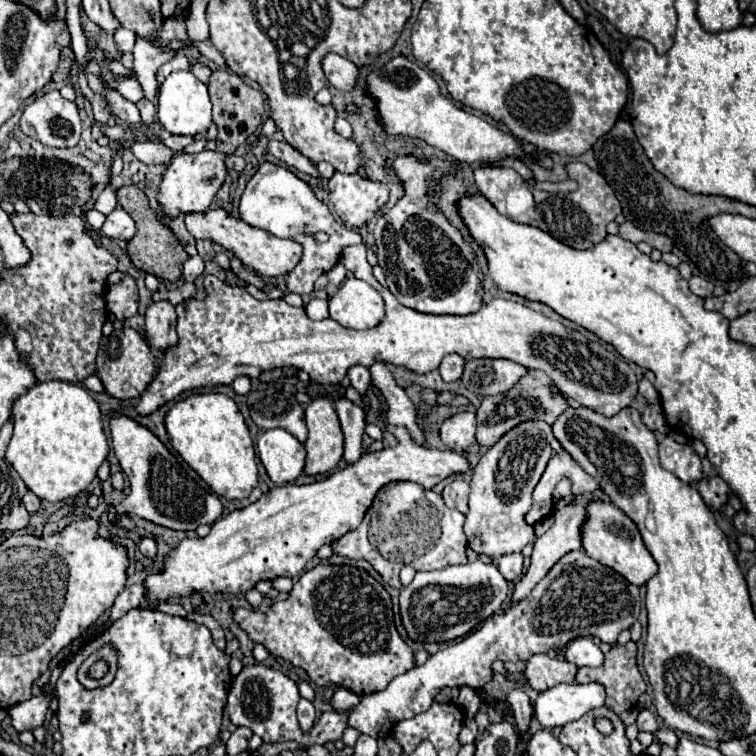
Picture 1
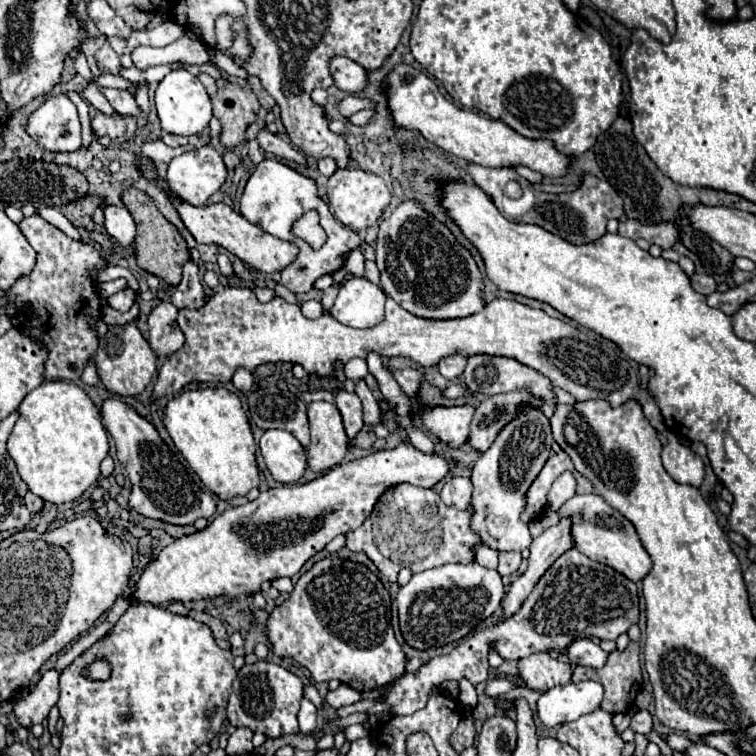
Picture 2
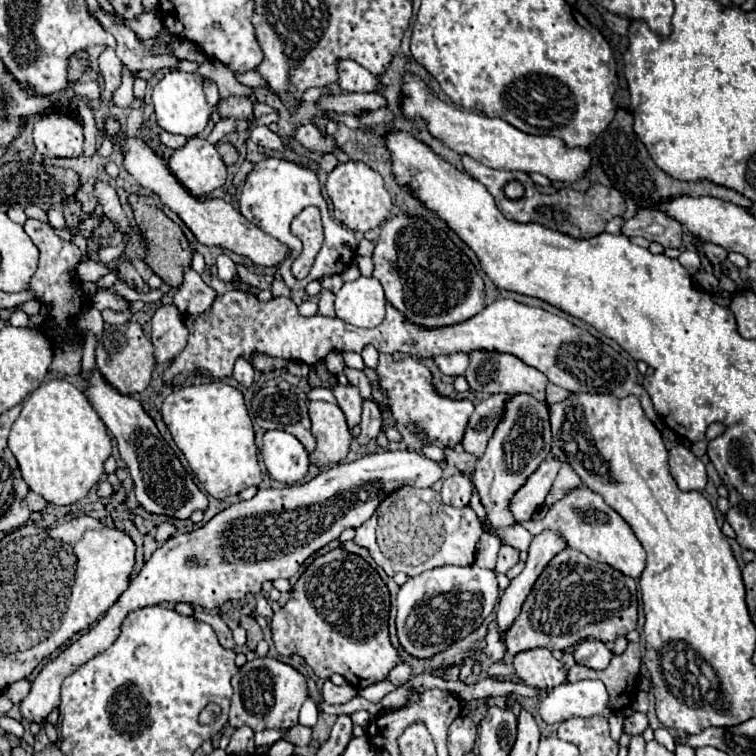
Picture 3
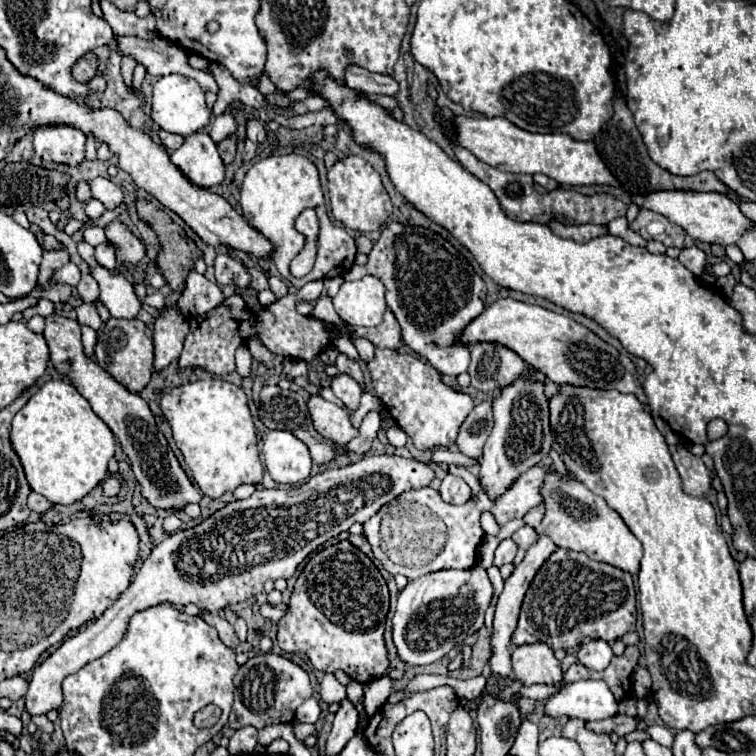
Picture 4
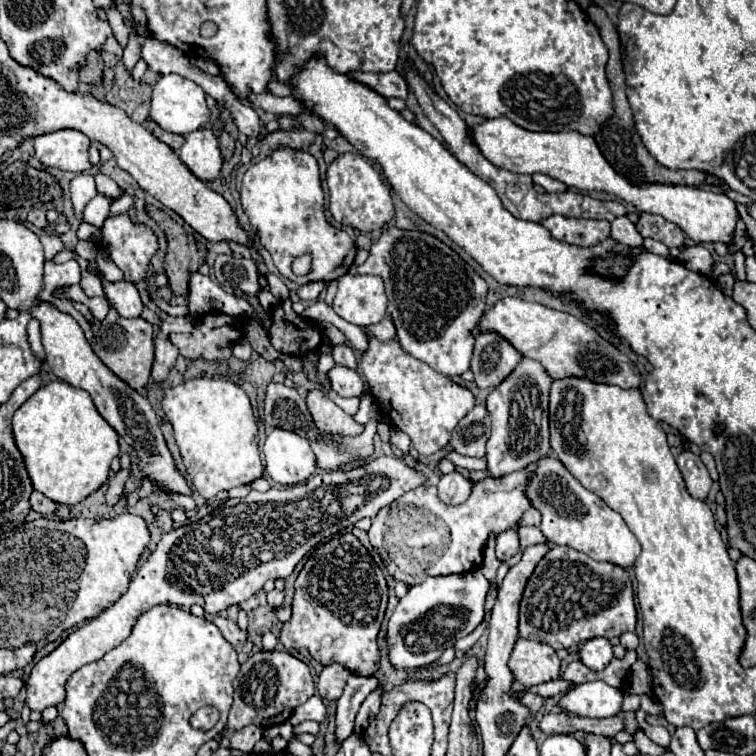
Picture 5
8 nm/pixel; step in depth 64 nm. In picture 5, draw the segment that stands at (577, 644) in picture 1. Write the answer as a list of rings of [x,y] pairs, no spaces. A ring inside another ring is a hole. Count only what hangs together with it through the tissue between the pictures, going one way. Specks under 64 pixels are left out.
[[[592,638],[580,650],[580,660],[590,670],[604,670],[612,658],[612,644],[606,638]]]

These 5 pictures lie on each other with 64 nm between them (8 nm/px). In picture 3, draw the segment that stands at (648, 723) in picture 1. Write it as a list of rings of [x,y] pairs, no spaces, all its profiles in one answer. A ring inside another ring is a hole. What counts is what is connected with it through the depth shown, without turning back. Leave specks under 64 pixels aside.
[[[634,712],[632,716],[628,716],[628,718],[624,720],[624,732],[630,734],[630,736],[642,734],[646,728],[648,728],[648,718],[646,718],[646,714],[642,714],[642,712]]]

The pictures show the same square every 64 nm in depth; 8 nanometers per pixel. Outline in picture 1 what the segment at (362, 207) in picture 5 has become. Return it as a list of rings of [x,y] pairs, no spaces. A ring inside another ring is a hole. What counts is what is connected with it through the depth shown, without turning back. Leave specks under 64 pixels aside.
[[[336,172],[328,180],[328,190],[336,214],[348,228],[366,226],[388,202],[388,186],[360,174]]]

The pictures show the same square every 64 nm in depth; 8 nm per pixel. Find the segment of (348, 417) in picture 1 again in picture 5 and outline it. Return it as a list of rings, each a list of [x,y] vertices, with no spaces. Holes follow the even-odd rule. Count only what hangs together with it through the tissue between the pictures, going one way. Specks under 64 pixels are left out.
[[[334,364],[334,368],[328,372],[328,378],[332,382],[332,390],[340,396],[360,396],[364,390],[362,376],[352,368]]]

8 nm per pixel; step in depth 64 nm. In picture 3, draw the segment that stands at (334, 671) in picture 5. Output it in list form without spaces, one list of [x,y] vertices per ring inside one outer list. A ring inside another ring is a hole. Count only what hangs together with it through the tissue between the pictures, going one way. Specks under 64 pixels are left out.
[[[326,680],[324,682],[324,686],[322,686],[322,698],[324,698],[324,702],[328,702],[328,704],[344,704],[344,702],[348,702],[350,698],[354,698],[358,692],[348,684],[348,686],[336,686],[336,684],[332,684],[330,680]]]

